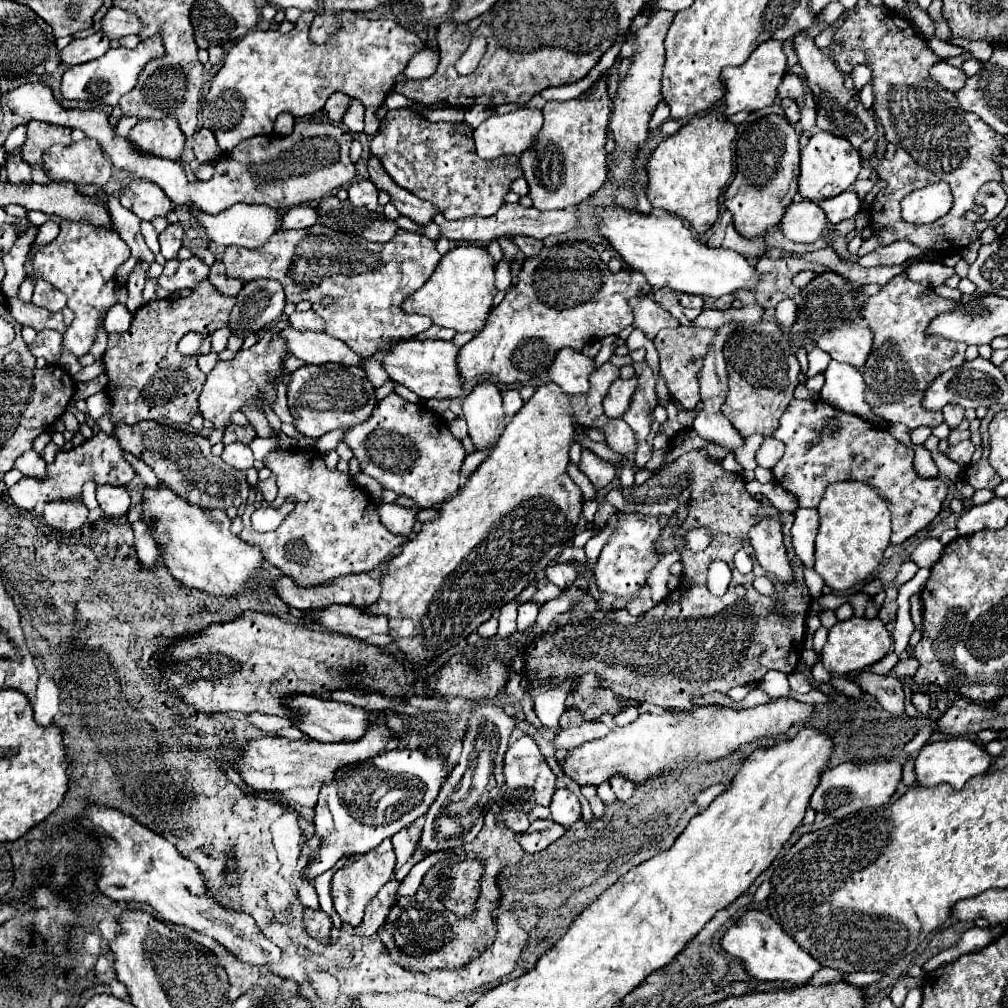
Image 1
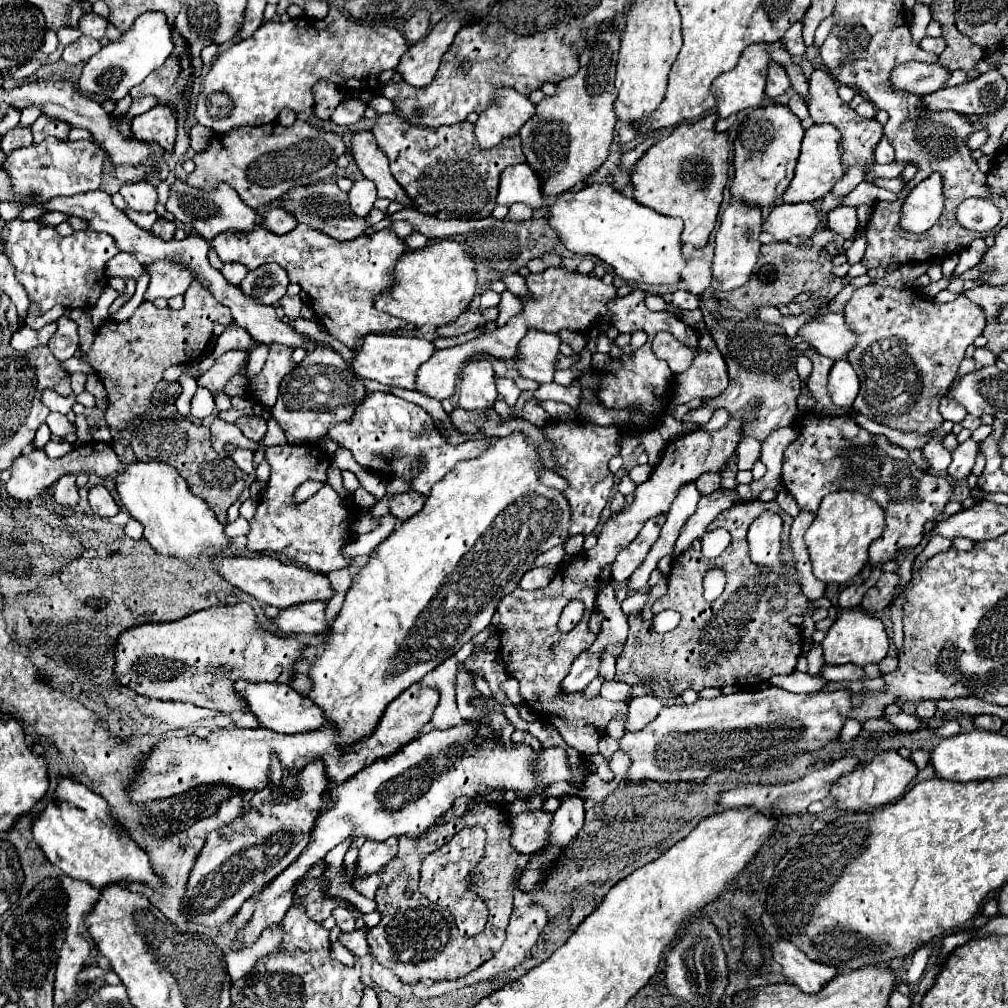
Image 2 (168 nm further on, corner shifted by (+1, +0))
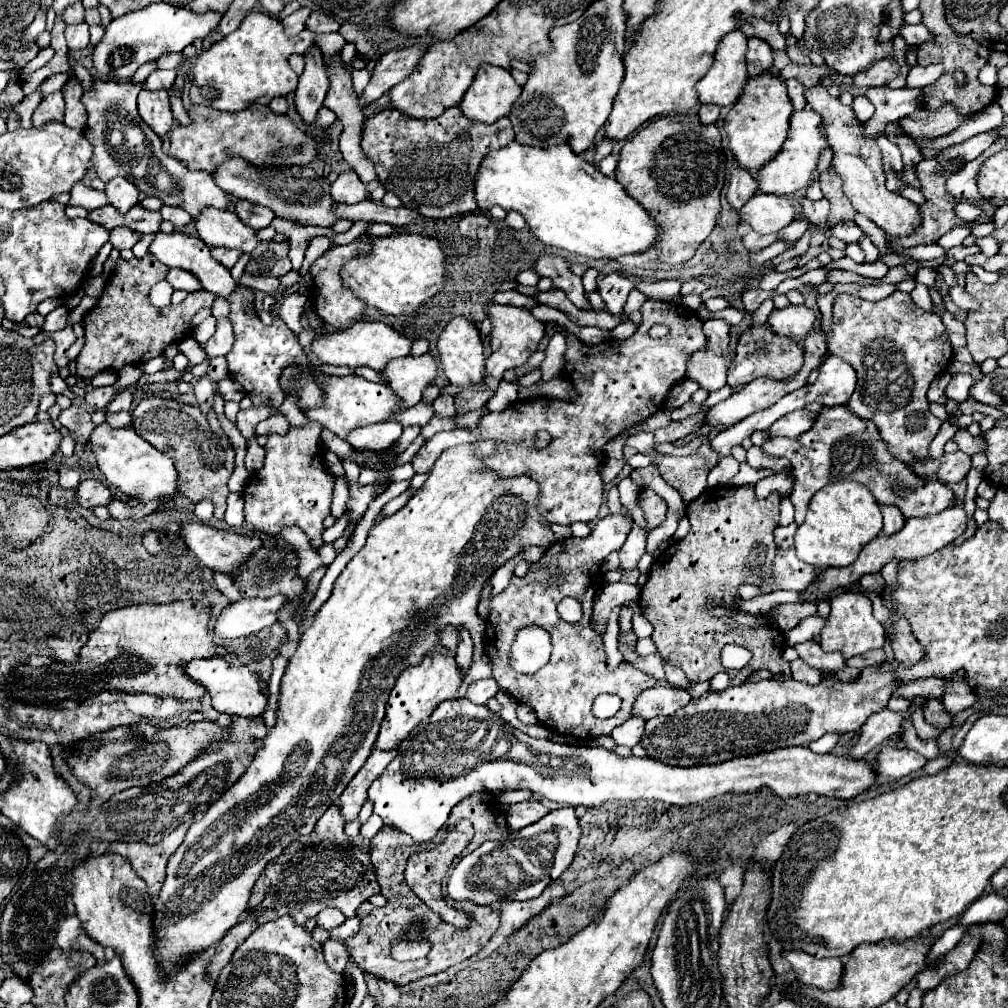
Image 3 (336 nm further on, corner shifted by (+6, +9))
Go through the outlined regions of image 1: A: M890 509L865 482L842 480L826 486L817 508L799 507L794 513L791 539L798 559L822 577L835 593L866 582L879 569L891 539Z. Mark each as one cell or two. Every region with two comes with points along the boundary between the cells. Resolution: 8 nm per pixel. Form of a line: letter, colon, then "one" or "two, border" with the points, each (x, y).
A: two, border (817, 508), (818, 526), (814, 538), (813, 567)

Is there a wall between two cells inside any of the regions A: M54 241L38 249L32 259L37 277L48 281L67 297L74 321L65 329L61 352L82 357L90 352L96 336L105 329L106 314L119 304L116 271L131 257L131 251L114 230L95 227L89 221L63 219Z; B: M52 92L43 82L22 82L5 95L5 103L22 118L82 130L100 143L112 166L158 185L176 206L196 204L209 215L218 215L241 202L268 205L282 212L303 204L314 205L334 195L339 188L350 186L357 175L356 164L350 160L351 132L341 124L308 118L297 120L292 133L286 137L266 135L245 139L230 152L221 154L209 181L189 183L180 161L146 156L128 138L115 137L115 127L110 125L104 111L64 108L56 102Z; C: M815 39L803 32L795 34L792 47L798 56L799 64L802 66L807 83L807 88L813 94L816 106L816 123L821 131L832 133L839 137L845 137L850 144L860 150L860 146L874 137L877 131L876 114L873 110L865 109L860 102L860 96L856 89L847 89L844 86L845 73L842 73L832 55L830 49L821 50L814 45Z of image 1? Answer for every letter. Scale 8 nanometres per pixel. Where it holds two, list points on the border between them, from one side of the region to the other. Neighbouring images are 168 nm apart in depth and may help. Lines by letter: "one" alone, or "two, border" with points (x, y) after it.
A: one
B: one
C: one

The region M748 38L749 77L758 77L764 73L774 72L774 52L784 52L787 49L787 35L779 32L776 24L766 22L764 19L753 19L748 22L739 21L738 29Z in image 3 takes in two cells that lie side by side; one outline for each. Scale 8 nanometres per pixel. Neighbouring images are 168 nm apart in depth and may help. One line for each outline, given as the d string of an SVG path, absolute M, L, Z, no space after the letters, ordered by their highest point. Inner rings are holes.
M753 19L748 22L739 21L738 29L747 38L758 38L764 40L774 52L784 52L787 49L787 35L779 32L776 24L766 22L764 19Z
M748 38L748 51L746 61L748 63L749 77L758 77L764 73L774 72L773 50L764 40Z

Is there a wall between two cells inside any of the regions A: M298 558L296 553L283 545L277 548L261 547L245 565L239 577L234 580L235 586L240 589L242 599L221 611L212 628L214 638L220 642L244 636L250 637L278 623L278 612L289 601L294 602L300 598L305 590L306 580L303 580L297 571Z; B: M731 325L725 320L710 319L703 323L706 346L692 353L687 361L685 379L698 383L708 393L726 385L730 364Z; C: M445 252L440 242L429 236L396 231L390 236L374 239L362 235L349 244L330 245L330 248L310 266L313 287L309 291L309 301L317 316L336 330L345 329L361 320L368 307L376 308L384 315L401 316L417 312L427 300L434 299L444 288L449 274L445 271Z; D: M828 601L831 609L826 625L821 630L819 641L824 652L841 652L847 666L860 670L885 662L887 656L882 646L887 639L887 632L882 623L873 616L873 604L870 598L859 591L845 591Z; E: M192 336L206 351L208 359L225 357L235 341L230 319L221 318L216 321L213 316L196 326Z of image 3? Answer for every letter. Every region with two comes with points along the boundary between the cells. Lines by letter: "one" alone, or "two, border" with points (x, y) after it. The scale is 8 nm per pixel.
A: two, border (242, 598), (268, 597), (275, 593), (283, 593), (289, 600)
B: one
C: two, border (374, 239), (371, 250), (366, 255), (353, 257), (340, 269), (342, 281), (368, 306)
D: two, border (882, 648), (874, 648), (845, 659)
E: two, border (217, 321), (213, 334), (205, 342), (204, 346)

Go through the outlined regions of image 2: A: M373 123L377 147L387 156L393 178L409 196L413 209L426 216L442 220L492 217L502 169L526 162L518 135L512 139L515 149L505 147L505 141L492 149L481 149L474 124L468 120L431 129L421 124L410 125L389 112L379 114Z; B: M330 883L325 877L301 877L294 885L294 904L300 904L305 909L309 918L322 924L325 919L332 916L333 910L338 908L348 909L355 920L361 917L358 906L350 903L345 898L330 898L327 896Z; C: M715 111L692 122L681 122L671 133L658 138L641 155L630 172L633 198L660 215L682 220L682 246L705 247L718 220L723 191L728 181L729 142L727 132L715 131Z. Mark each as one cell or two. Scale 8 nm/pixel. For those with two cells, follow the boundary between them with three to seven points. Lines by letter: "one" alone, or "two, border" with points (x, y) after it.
A: one
B: one
C: one

